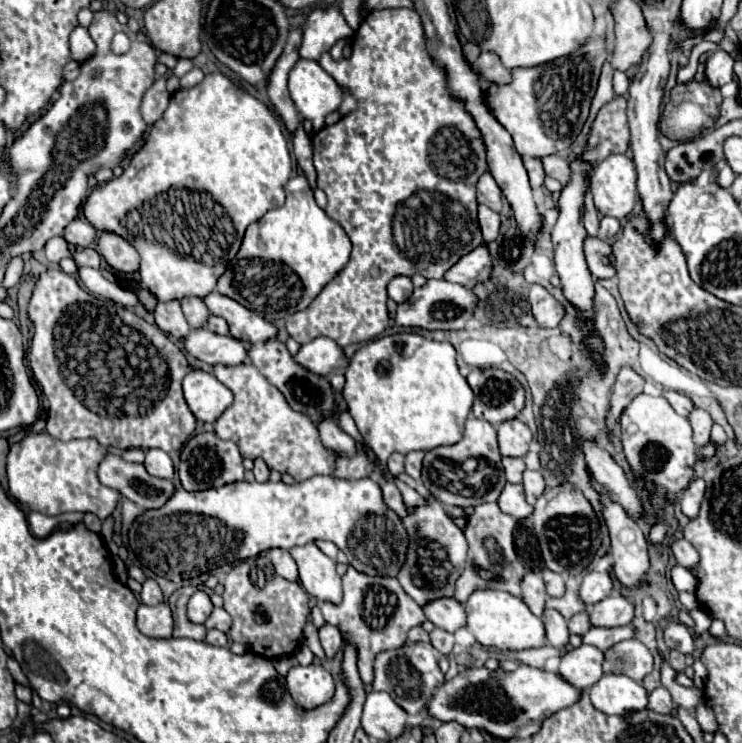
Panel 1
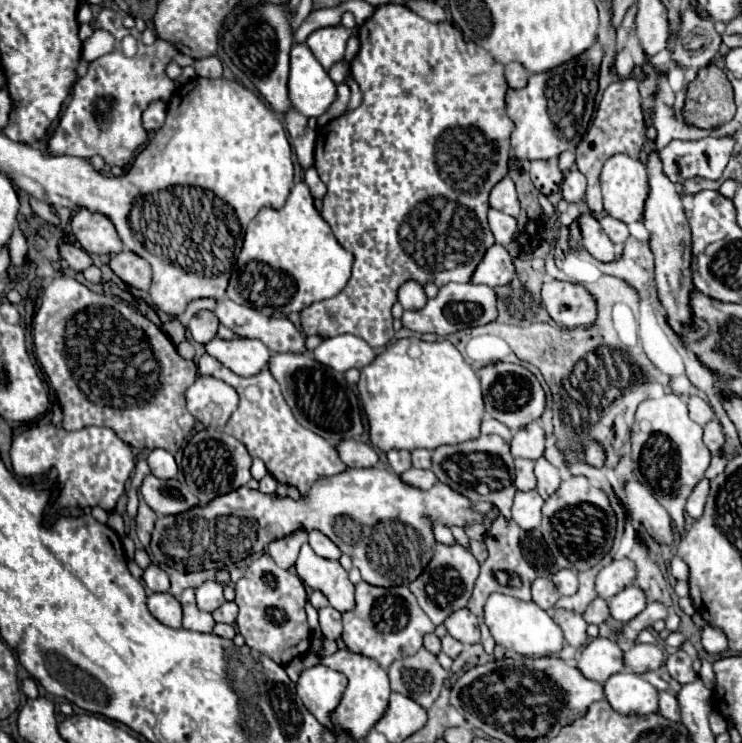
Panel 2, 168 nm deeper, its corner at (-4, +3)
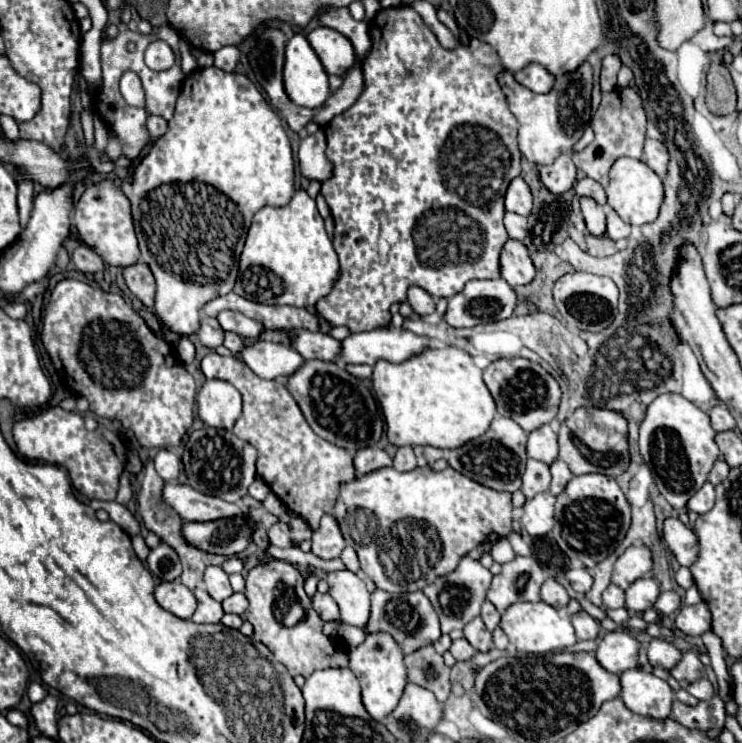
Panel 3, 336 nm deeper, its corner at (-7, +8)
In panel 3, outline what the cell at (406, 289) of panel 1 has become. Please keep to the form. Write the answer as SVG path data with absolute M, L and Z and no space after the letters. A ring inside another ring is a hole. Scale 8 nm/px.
M413 285L407 291L407 303L413 307L417 315L429 315L435 311L435 299L421 287Z

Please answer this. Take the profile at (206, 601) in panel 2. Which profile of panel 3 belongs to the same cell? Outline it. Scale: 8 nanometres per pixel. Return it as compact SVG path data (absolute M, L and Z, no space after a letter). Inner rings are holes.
M213 565L205 569L205 589L215 601L223 601L233 593L227 573L221 567L213 567Z

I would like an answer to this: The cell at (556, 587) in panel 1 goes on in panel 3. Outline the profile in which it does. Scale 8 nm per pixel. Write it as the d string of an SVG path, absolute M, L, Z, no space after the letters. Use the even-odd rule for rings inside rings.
M569 569L569 571L565 571L565 579L579 593L587 593L591 589L591 583L593 583L591 575L587 573L587 569Z

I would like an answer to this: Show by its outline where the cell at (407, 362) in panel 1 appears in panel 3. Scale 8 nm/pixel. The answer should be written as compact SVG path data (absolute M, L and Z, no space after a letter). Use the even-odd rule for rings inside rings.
M429 347L403 363L381 359L373 367L373 389L383 409L387 439L397 447L461 447L483 435L495 415L495 401L483 383L481 369L473 363L471 355L459 347Z

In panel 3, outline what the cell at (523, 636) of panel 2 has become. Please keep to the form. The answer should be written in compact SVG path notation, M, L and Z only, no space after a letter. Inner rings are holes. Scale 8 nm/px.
M529 601L513 603L511 607L505 609L505 613L501 613L499 627L505 631L509 641L521 653L543 655L543 653L559 651L559 649L565 649L565 647L571 647L571 645L577 643L577 637L575 637L575 631L573 631L573 625L571 625L569 617L561 615L557 609L553 609L551 605L545 605L543 601L537 601L537 603L529 603Z

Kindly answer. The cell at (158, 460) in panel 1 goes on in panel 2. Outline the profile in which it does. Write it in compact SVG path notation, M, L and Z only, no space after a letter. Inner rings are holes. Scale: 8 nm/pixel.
M160 448L152 450L148 454L148 466L150 466L150 470L152 470L152 474L156 478L170 480L170 478L174 478L178 474L178 466L176 466L174 456L170 452L166 452L166 450L160 450Z

